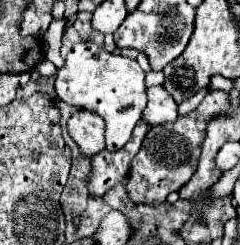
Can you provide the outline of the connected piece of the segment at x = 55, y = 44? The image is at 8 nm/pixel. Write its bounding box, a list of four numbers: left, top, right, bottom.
[44,16,66,68]

